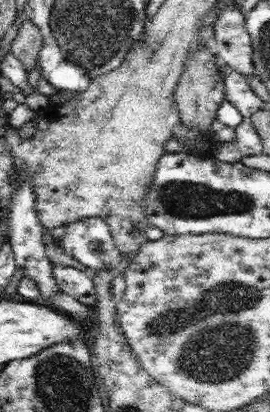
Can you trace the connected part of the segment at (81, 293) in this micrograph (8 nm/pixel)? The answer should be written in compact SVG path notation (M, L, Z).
M52 263L52 274L54 274L56 284L62 292L71 295L80 303L96 304L96 288L94 288L94 282L89 271Z

